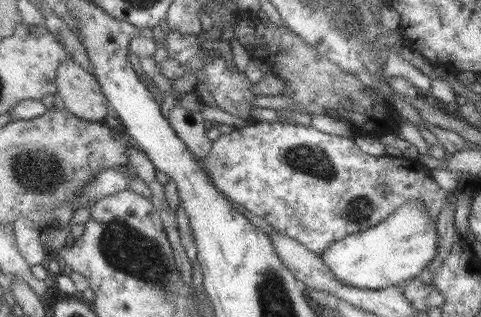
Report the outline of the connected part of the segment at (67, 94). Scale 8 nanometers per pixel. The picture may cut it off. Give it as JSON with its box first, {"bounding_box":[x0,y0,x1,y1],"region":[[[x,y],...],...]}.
{"bounding_box":[56,59,109,121],"region":[[[72,59],[58,69],[56,84],[64,108],[85,121],[104,121],[109,105],[95,75]]]}

